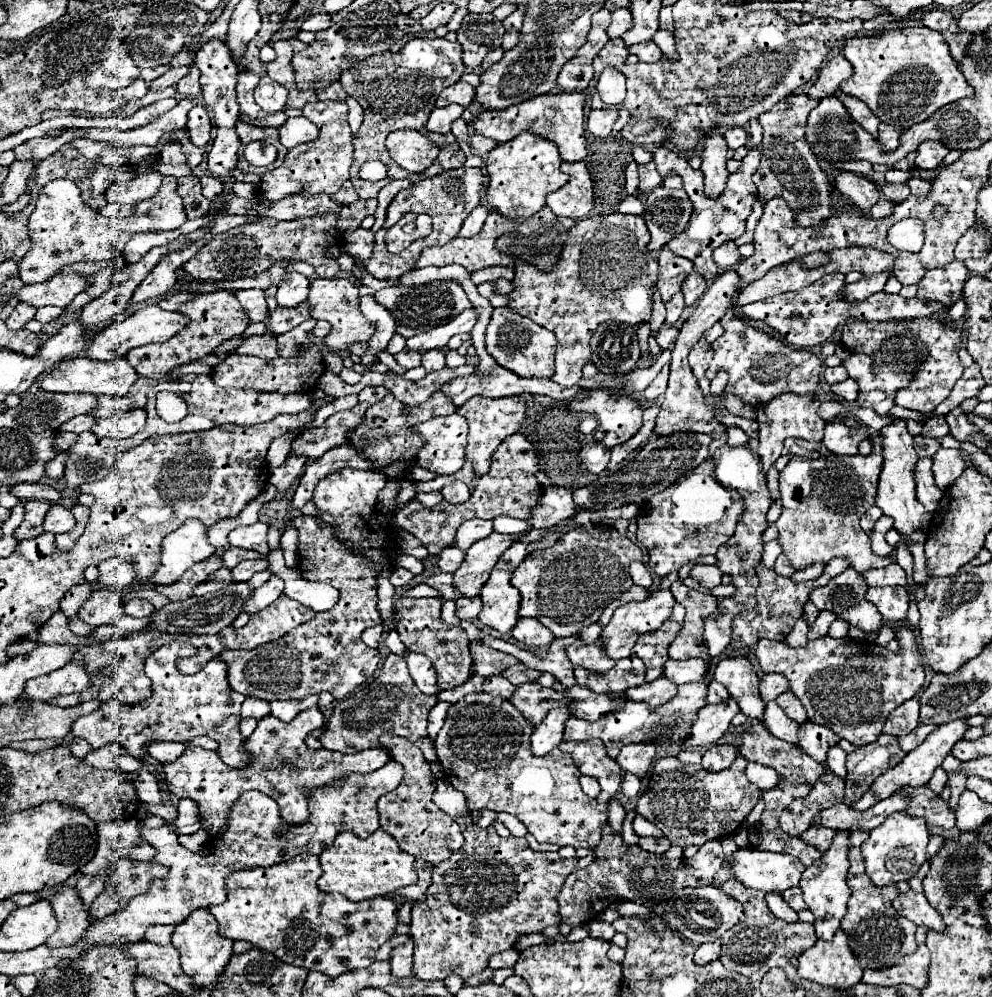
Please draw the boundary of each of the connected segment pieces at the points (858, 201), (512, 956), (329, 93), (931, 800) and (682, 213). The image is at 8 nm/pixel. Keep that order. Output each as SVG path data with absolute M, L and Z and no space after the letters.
M838 173L834 177L834 185L838 187L842 195L846 195L862 211L868 211L880 199L880 191L876 183L856 173Z
M510 949L510 951L502 951L502 953L496 953L496 955L492 955L492 957L490 957L490 961L488 961L488 965L490 965L490 969L514 967L516 959L518 959L518 953L516 953L516 949Z
M334 81L332 85L328 85L326 89L322 89L318 93L318 97L324 101L324 99L346 99L346 93L342 89L342 83L340 81Z
M904 787L904 791L910 791L910 805L906 809L908 815L914 817L924 817L928 821L928 829L934 827L944 827L952 829L956 823L954 813L950 813L948 805L928 787Z
M660 185L652 193L648 193L644 205L636 195L630 195L616 205L616 211L642 215L650 229L648 249L658 251L672 237L684 231L692 215L692 201L688 199L684 189L668 189Z

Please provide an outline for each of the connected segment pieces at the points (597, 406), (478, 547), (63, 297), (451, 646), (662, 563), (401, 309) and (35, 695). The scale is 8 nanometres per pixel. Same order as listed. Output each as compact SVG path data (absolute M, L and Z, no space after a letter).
M592 389L588 397L576 397L568 405L570 411L594 413L598 427L596 441L606 447L628 441L642 427L642 407L628 395L612 395L610 389Z
M492 533L490 537L474 543L464 557L464 563L454 573L454 587L462 595L478 595L480 587L488 581L490 571L494 569L496 561L502 557L502 553L526 533L520 535L500 535Z
M56 273L44 283L24 285L18 291L18 299L34 307L58 305L64 309L72 303L72 299L78 293L86 291L86 287L88 287L88 279L82 273Z
M402 597L396 601L396 613L398 613L398 635L402 639L402 643L410 649L410 651L418 651L424 653L434 669L436 669L436 677L438 677L438 689L454 689L462 683L466 683L474 673L472 673L472 659L470 659L470 651L468 651L468 635L460 625L448 625L442 621L440 617L440 609L442 609L442 599L440 597L432 597L432 599L410 599L410 597Z
M706 459L694 471L684 474L676 483L640 505L640 511L636 517L636 523L638 523L636 539L640 541L640 545L644 545L648 549L648 567L656 575L664 577L666 573L678 571L682 565L690 563L692 559L696 559L700 555L714 555L718 551L718 547L722 543L726 543L726 539L730 539L730 535L734 533L734 527L736 527L740 515L742 515L740 493L734 489L722 487L716 481L712 461Z
M432 281L426 285L418 285L418 287L386 287L386 289L376 291L374 299L376 303L384 305L392 313L396 321L396 333L406 339L420 331L428 331L436 325L448 323L458 313L472 307L464 289L456 281Z
M70 661L66 667L56 669L48 675L34 677L30 683L26 683L24 695L28 699L40 699L50 701L56 695L62 693L78 693L90 687L90 675L84 669L84 663Z

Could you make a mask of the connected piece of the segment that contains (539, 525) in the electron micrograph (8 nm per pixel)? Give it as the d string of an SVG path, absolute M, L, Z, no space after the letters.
M546 487L540 501L532 507L528 525L532 529L550 529L570 517L574 517L572 491L564 487Z

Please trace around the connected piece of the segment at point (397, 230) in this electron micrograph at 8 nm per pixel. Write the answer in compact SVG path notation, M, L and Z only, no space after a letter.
M406 213L394 227L386 231L386 247L390 253L400 253L412 241L428 237L430 231L432 231L432 219L428 215Z

